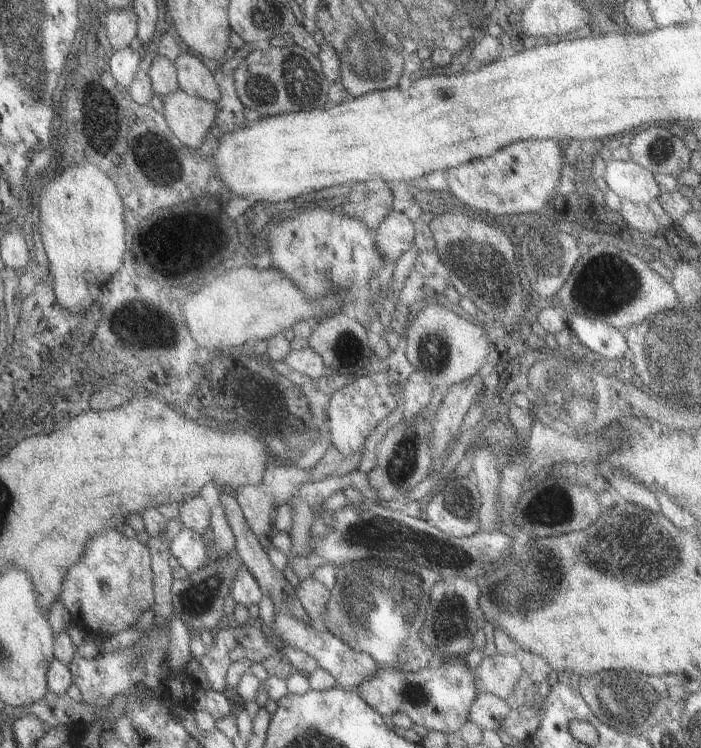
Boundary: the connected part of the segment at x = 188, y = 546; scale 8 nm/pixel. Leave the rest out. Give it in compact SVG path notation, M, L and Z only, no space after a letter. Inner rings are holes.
M181 527L169 545L169 554L175 558L187 574L191 574L205 566L209 561L209 554L205 549L202 535Z

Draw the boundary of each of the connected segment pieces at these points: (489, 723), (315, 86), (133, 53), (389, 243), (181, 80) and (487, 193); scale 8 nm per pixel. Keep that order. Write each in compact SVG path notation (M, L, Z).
M479 694L469 706L467 721L477 724L483 730L496 731L499 722L509 714L510 710L505 699L493 694Z
M289 43L288 47L265 50L254 47L232 72L234 89L244 107L258 112L261 117L321 108L326 101L329 80L321 72L319 58L312 52Z
M134 40L129 46L125 46L123 50L109 51L108 53L108 67L111 76L123 88L129 86L135 72L138 71L140 54L137 52L137 47L138 42Z
M389 212L375 228L377 248L383 252L383 260L398 260L411 247L414 232L413 222L401 212Z
M180 54L174 60L178 88L189 96L196 96L213 104L219 100L220 90L202 59Z
M518 140L506 144L489 156L476 158L473 161L457 165L455 168L447 168L443 172L443 176L447 182L448 192L459 202L463 202L467 208L473 208L474 211L479 210L479 214L485 212L493 214L493 216L519 214L519 212L527 214L527 212L535 212L535 210L543 208L545 202L555 194L559 180L561 182L564 180L560 176L563 160L563 152L561 152L557 140Z

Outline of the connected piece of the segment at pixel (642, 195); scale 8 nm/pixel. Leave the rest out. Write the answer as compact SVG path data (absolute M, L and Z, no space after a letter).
M615 160L604 163L601 178L606 189L611 190L621 200L647 204L659 196L660 190L655 183L655 175L632 160Z

